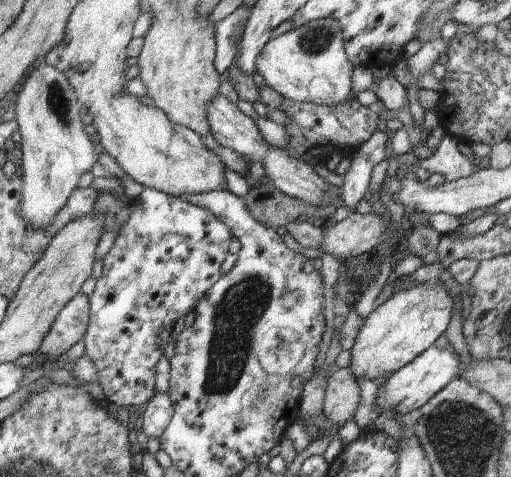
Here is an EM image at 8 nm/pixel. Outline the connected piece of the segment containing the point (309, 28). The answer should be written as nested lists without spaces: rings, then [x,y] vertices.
[[[328,17],[304,23],[270,39],[256,58],[254,74],[260,75],[266,85],[286,99],[333,107],[347,101],[352,95],[352,67],[353,64],[348,60],[344,50],[341,26],[336,19]]]

